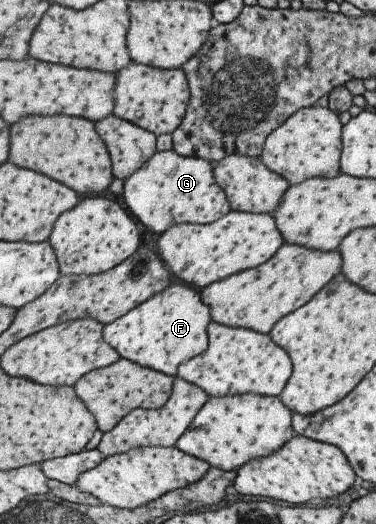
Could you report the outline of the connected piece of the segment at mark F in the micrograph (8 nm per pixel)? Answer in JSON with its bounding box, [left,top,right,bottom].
[103,283,211,378]

